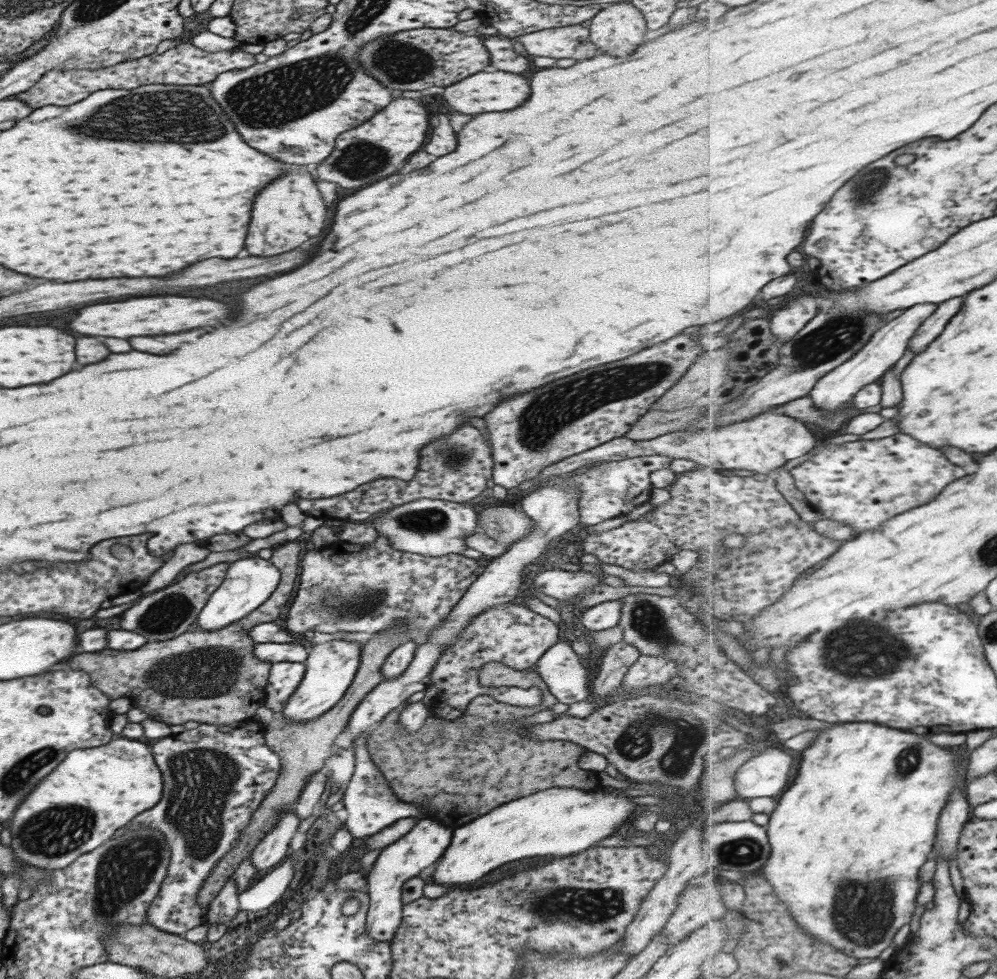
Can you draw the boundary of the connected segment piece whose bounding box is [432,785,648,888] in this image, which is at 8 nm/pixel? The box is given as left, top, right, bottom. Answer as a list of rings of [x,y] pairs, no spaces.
[[[601,785],[589,791],[551,787],[513,799],[453,830],[451,844],[435,866],[433,883],[447,888],[459,887],[473,884],[505,862],[531,856],[576,855],[608,838],[635,814],[637,802],[645,801],[648,800],[605,793]]]

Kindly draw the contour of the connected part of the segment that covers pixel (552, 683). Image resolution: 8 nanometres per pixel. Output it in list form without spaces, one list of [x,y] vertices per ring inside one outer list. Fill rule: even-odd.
[[[563,638],[545,650],[535,663],[535,670],[556,702],[569,705],[589,696],[587,669]]]

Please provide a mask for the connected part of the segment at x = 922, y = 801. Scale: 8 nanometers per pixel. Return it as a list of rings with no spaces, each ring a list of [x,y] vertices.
[[[855,722],[855,724],[837,724],[831,728],[817,730],[815,742],[801,751],[802,759],[798,768],[798,776],[793,784],[779,797],[778,807],[770,815],[766,828],[769,842],[772,846],[771,857],[760,871],[760,874],[775,888],[778,897],[789,907],[794,919],[804,930],[805,934],[813,935],[820,941],[831,943],[843,954],[853,958],[875,960],[892,946],[895,934],[911,922],[913,912],[917,910],[917,894],[922,884],[919,872],[923,864],[933,856],[936,848],[936,838],[939,834],[940,816],[954,790],[961,785],[965,787],[965,774],[968,770],[967,760],[959,756],[956,749],[933,744],[927,736],[919,736],[913,732],[891,730],[889,726],[871,724],[871,722]]]

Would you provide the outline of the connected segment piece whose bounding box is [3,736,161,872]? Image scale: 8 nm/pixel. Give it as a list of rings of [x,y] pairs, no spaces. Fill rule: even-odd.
[[[118,736],[105,746],[73,750],[31,790],[3,825],[11,834],[9,850],[20,865],[35,865],[47,872],[60,870],[79,854],[101,846],[117,828],[155,806],[159,798],[161,774],[141,742]],[[47,810],[49,814],[41,814]]]

